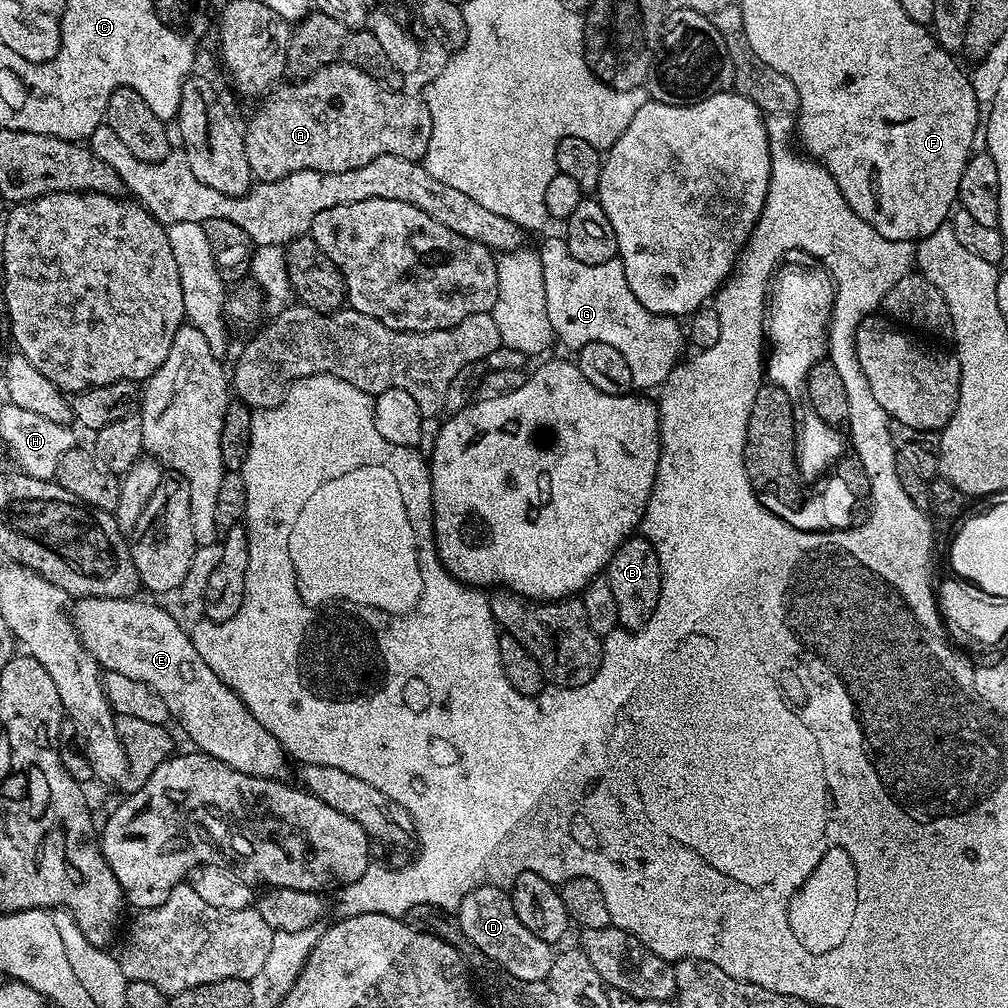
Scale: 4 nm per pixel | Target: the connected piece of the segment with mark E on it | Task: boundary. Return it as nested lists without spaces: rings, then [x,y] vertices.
[[[97,596],[79,597],[71,605],[70,615],[80,640],[90,650],[90,654],[104,672],[126,674],[126,678],[134,678],[134,682],[146,682],[166,702],[166,710],[173,721],[180,723],[180,728],[193,740],[195,747],[208,756],[218,758],[226,766],[238,770],[242,774],[250,774],[267,780],[279,780],[287,777],[289,757],[284,747],[250,714],[250,710],[242,702],[242,698],[230,685],[218,678],[206,662],[202,662],[202,654],[194,646],[191,635],[170,613],[156,604],[147,604],[141,598],[98,598]]]

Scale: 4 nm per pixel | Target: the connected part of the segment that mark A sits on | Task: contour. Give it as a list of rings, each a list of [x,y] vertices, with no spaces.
[[[328,64],[299,82],[281,83],[273,87],[257,104],[260,105],[249,118],[248,128],[246,124],[243,134],[246,162],[250,162],[253,177],[260,182],[274,182],[298,170],[354,170],[383,156],[397,156],[420,162],[430,146],[432,119],[428,104],[423,98],[387,88],[353,64]]]

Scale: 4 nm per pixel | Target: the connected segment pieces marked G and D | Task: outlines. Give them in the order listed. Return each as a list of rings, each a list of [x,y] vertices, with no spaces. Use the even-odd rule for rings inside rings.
[[[556,236],[550,237],[544,245],[539,246],[538,253],[542,262],[542,282],[546,286],[546,314],[550,318],[553,337],[559,343],[561,340],[571,350],[579,350],[586,346],[586,342],[606,342],[614,346],[614,350],[619,350],[622,358],[626,358],[632,371],[633,389],[656,390],[663,386],[668,375],[676,369],[685,355],[686,332],[683,327],[680,329],[681,321],[674,316],[656,316],[646,310],[646,306],[642,306],[642,302],[634,298],[626,282],[624,267],[618,258],[605,264],[578,262],[578,258],[568,252],[567,243]]]
[[[487,884],[470,890],[458,909],[458,928],[463,939],[474,942],[482,954],[494,958],[494,962],[510,970],[514,978],[547,981],[554,955],[553,945],[542,942],[542,938],[530,934],[530,930],[518,922],[511,895],[503,887]]]

